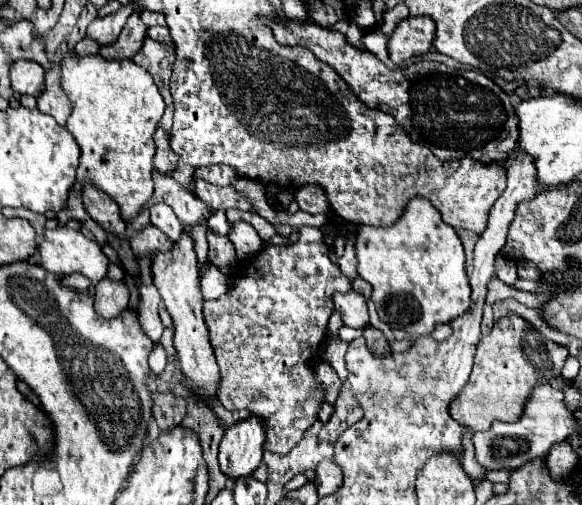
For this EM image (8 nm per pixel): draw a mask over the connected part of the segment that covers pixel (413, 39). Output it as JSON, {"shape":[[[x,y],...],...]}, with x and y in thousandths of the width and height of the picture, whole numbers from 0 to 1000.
{"shape":[[[739,34],[691,38],[667,73],[667,109],[687,129],[691,121],[739,101],[746,77],[746,42]]]}

